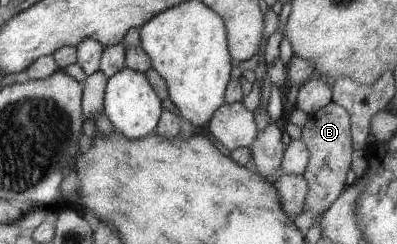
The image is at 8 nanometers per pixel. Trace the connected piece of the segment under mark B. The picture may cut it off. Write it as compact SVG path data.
M329 102L308 117L302 129L301 139L309 150L308 166L303 174L309 186L304 211L312 215L314 219L320 218L342 194L344 178L346 178L346 172L350 170L353 140L350 114L345 107L336 102Z

